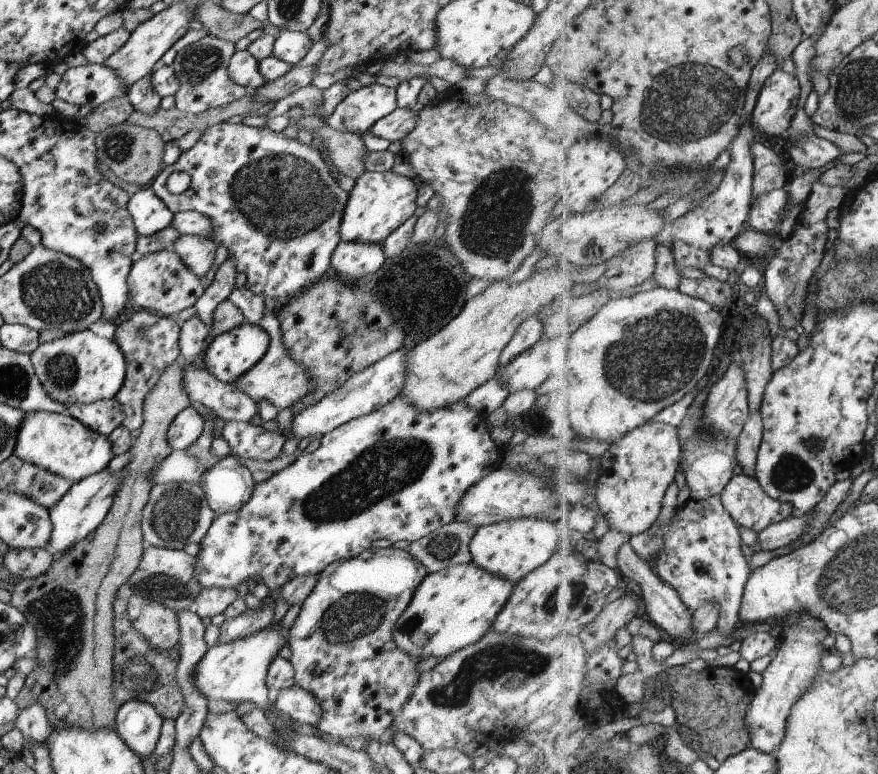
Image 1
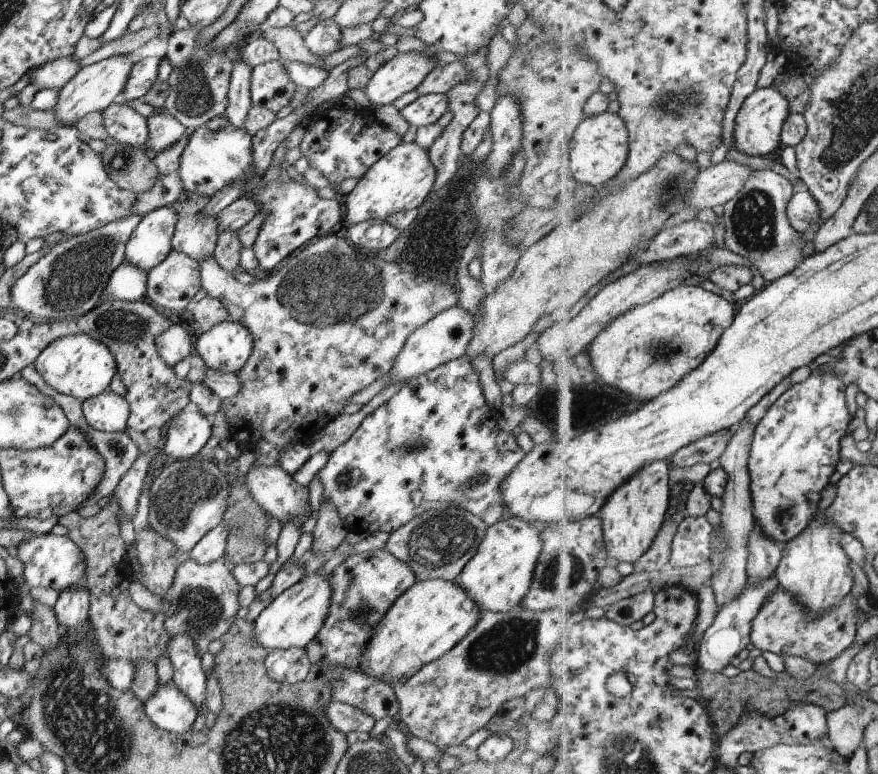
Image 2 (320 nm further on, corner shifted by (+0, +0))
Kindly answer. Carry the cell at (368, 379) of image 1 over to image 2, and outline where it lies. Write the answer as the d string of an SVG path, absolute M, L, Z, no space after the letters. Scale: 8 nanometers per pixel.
M458 304L438 312L406 338L390 368L388 385L395 381L410 382L412 378L425 374L436 366L463 357L473 334L473 324L472 314Z

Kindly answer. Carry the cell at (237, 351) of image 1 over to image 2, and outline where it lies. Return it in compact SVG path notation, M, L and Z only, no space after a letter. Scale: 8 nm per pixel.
M229 320L203 331L195 342L195 351L204 365L224 373L238 371L252 349L249 331L241 323Z

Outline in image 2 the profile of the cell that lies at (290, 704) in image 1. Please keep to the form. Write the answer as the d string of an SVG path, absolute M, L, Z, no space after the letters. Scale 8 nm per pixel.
M333 700L324 707L324 713L329 724L344 735L355 730L371 733L371 727L375 721L372 716L365 714L361 709Z

